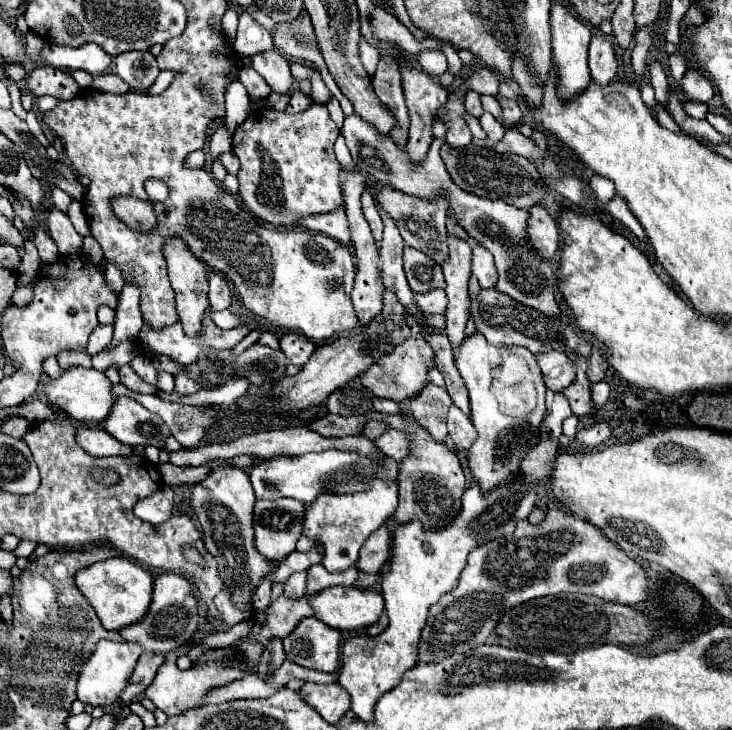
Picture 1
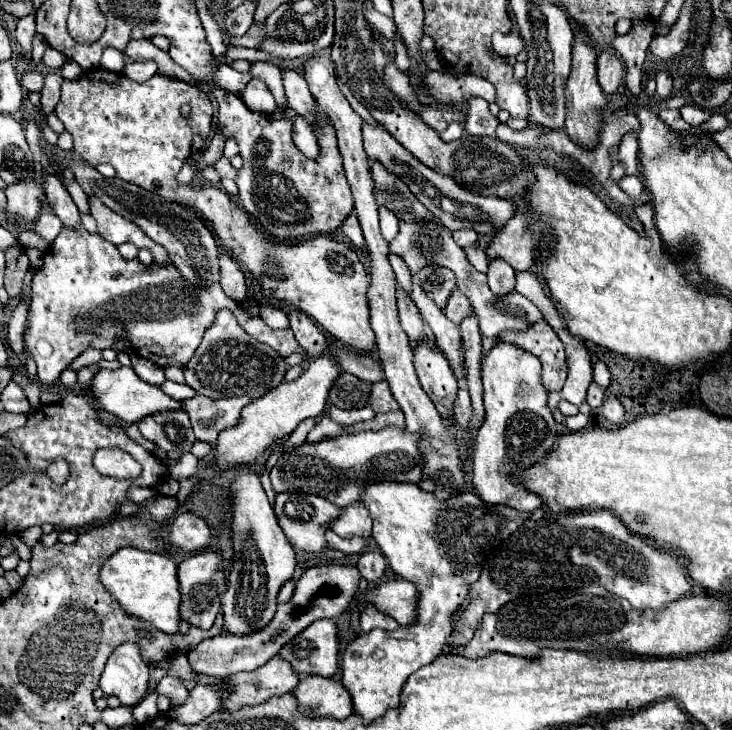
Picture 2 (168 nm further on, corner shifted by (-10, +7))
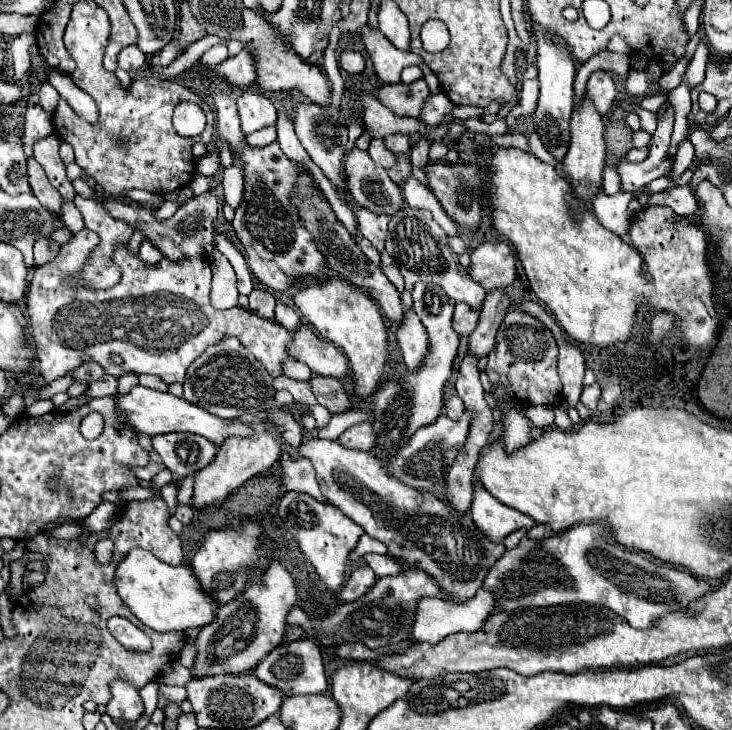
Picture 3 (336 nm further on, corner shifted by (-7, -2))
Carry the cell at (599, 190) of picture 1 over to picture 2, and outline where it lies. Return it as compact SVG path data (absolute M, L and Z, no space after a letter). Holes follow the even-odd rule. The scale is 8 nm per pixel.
M626 133L620 143L620 151L618 151L618 161L622 161L626 165L626 175L638 173L636 155L638 155L638 139L634 133Z

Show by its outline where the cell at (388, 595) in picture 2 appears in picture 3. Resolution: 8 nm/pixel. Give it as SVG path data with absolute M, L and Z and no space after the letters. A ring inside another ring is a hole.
M479 588L477 594L463 604L455 604L455 602L449 602L443 598L429 598L429 596L421 598L417 604L417 610L415 610L415 622L411 628L411 636L417 642L437 644L455 632L477 632L483 626L483 622L489 618L489 614L493 612L493 606L495 606L493 594L483 588Z

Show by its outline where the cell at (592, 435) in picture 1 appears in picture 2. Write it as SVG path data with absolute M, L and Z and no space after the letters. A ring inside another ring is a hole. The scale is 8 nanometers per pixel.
M606 399L604 405L602 405L602 409L604 409L604 417L610 423L622 425L622 421L624 421L624 407L622 407L622 403L618 399Z

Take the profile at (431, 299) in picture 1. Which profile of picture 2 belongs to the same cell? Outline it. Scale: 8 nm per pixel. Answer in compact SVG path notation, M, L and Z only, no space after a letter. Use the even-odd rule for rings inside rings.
M456 289L456 291L452 293L452 297L448 299L448 305L446 305L446 309L444 309L444 315L446 315L452 323L460 325L462 319L466 319L466 317L472 315L472 311L474 311L474 309L472 309L468 297L466 297L460 289Z

